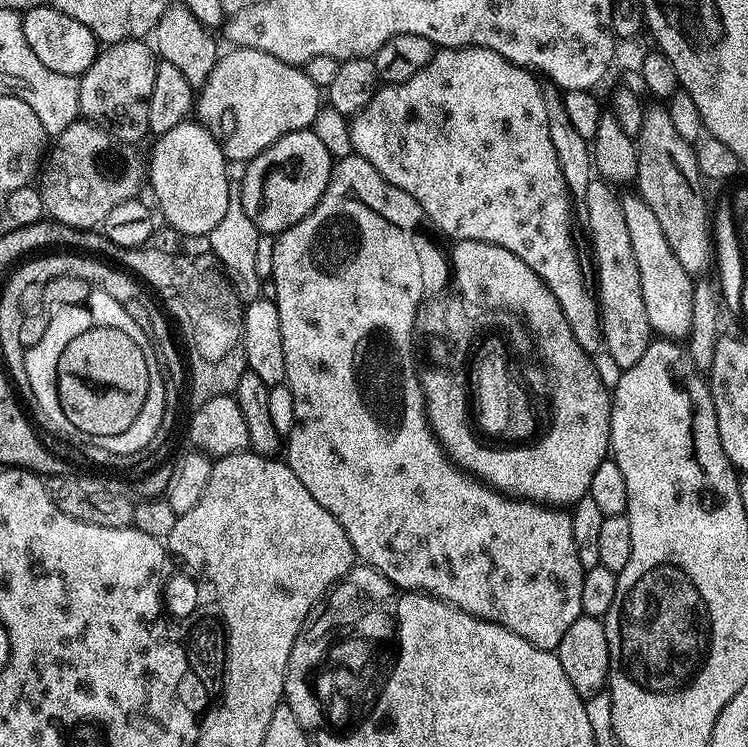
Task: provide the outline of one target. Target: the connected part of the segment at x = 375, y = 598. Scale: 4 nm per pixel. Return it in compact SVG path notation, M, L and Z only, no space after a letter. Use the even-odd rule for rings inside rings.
M354 566L332 589L323 601L313 608L308 619L304 621L304 630L294 638L294 646L290 650L290 658L286 662L284 675L283 703L290 706L294 718L305 730L320 730L327 723L336 730L348 730L360 723L372 707L376 705L376 697L380 694L382 682L386 676L386 668L380 665L380 656L376 648L368 640L344 640L336 644L328 652L324 660L324 669L316 676L314 691L304 688L304 682L296 678L301 664L312 664L316 658L313 654L316 643L323 636L331 634L335 628L348 624L355 618L356 612L365 612L360 620L360 628L372 640L392 640L396 634L396 617L394 615L394 585L385 578L377 568L371 566ZM315 692L322 692L323 698L317 698ZM334 704L330 714L325 717L324 707Z

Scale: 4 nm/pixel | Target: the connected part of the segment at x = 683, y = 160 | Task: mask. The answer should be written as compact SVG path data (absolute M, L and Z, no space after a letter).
M654 104L643 111L641 126L636 137L637 143L637 174L635 185L638 194L654 210L659 225L662 226L662 234L666 234L666 242L670 242L670 250L674 250L674 258L682 264L682 270L688 272L693 278L700 278L704 271L709 270L714 260L713 233L710 231L710 204L704 201L705 181L697 170L695 149L689 141L682 139L678 130L674 128L674 122L670 119L667 107Z

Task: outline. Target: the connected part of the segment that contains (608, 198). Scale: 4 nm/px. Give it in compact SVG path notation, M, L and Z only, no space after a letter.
M594 178L590 182L590 186L586 189L585 200L582 203L582 209L584 209L584 216L588 219L588 236L592 239L592 256L596 259L596 284L594 280L594 292L598 297L598 307L600 309L600 329L604 335L604 343L602 345L603 351L610 354L611 358L617 362L621 370L634 366L634 362L638 362L638 358L642 358L642 354L646 354L648 345L653 343L654 333L650 322L646 318L646 308L642 302L642 288L640 286L640 279L638 278L638 262L634 262L634 250L630 247L630 234L627 233L626 227L626 214L622 214L622 206L620 205L620 196L617 189L613 185L601 178Z

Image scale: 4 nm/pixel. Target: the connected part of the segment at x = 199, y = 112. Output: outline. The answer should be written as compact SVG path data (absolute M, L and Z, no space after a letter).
M233 47L228 51L232 52L225 56L223 53L204 79L204 83L199 85L198 95L194 100L194 116L219 144L229 161L253 160L287 132L312 127L312 122L322 106L322 92L314 86L314 82L310 82L310 78L306 78L303 67L282 62L274 58L274 54L262 54L262 50L257 48Z

